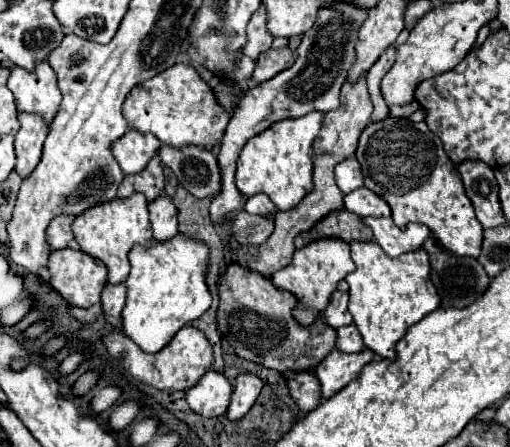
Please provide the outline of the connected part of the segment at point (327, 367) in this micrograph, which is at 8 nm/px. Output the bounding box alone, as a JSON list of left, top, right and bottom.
[314,349,374,399]

